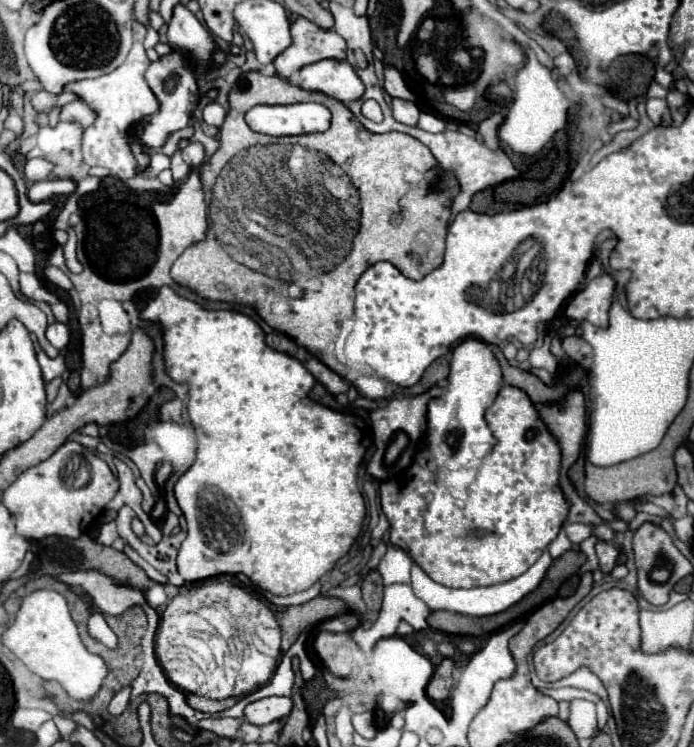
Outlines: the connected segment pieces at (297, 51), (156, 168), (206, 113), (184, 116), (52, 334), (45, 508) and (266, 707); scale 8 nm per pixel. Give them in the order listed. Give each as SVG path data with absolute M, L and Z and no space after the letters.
M297 17L297 21L291 23L291 37L291 47L287 47L287 51L283 51L283 55L273 61L275 73L279 77L289 79L291 73L321 59L345 61L347 45L335 31L319 29L315 23Z
M153 153L151 155L151 165L141 173L145 177L155 177L159 175L163 169L169 169L169 163L171 163L171 157L163 155L163 153Z
M211 101L211 103L207 103L205 109L203 109L203 119L205 119L205 123L219 127L219 125L223 123L223 119L225 119L225 109L223 109L219 103Z
M177 49L171 55L165 55L159 61L151 63L145 73L145 79L159 101L159 111L143 119L143 133L139 137L139 143L145 147L163 147L163 143L169 139L173 131L179 131L189 125L191 113L199 101L197 79L193 73L193 65L183 61L183 53Z
M53 323L47 327L47 339L49 343L55 347L55 349L65 349L67 343L69 343L69 329L63 325L63 323Z
M67 441L49 459L29 467L19 479L3 491L3 505L11 511L17 523L17 533L29 539L49 535L77 539L89 523L105 509L119 489L117 477L109 465L87 447Z
M265 697L245 707L245 719L253 725L267 725L287 717L291 707L293 703L289 697Z

